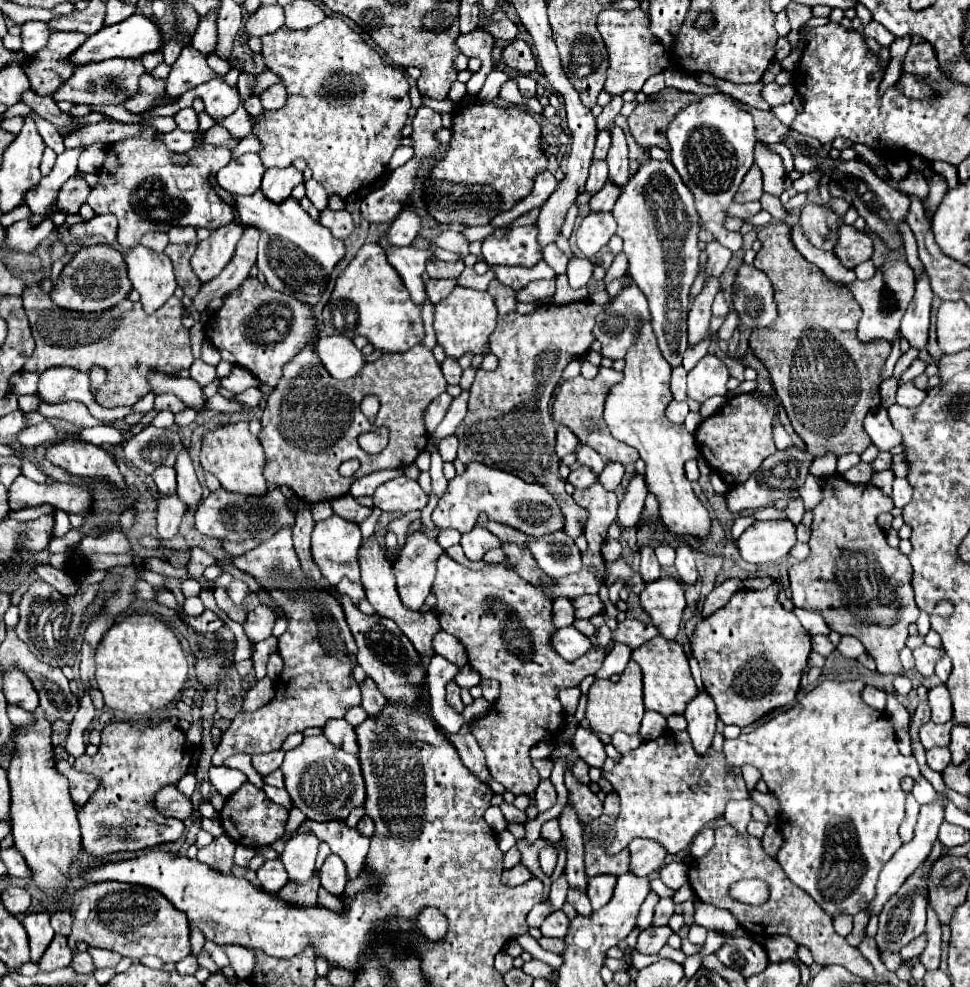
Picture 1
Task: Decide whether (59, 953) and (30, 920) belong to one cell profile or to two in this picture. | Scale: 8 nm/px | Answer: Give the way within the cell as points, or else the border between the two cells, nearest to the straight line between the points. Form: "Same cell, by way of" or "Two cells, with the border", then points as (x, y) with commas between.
Two cells, with the border (38, 963), (40, 961), (40, 958), (43, 957), (43, 955), (45, 954), (47, 947), (51, 944), (51, 941), (53, 941), (55, 933)

